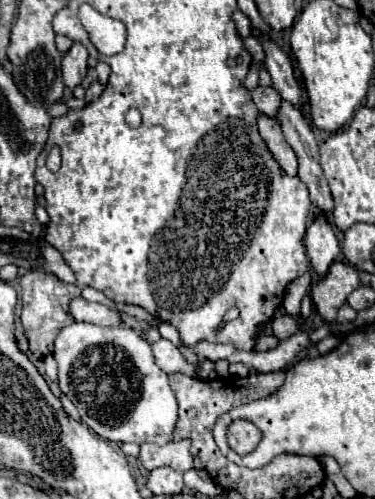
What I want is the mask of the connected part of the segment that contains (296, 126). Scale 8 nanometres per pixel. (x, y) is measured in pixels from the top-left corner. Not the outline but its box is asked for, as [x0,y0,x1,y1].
[278,102,334,216]

